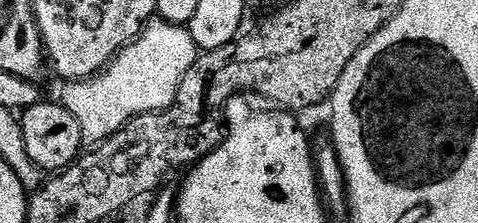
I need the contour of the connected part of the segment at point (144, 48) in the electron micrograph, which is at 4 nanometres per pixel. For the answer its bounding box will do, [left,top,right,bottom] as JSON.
[60,19,199,142]

